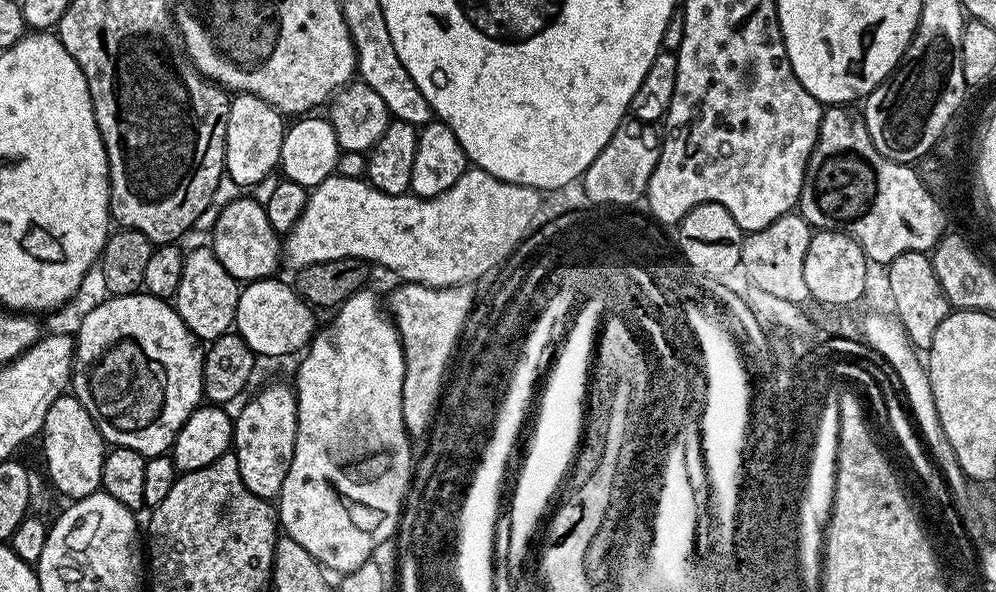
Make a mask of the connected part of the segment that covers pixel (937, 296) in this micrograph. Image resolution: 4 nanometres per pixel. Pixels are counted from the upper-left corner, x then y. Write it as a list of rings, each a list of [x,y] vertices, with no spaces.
[[[927,252],[898,254],[898,258],[887,264],[887,269],[891,293],[894,294],[892,312],[905,326],[909,340],[917,350],[931,348],[934,334],[938,334],[938,326],[942,326],[950,311],[946,294],[938,282],[938,276],[934,274],[931,255]]]

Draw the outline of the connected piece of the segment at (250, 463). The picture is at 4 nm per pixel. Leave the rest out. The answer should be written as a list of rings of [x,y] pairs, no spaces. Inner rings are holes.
[[[291,383],[268,384],[257,396],[252,396],[244,404],[240,413],[235,413],[232,426],[232,448],[238,458],[238,474],[242,482],[246,482],[246,490],[260,500],[275,501],[282,490],[282,482],[286,482],[286,474],[290,474],[290,462],[294,458],[294,442],[298,434],[298,406],[296,394]]]

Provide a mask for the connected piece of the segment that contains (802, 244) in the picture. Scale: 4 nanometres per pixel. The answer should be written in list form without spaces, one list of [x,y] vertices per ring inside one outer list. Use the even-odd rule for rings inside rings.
[[[796,212],[778,218],[762,230],[749,233],[744,239],[741,252],[741,269],[746,272],[746,278],[777,298],[803,305],[810,298],[803,267],[812,234],[811,225]]]

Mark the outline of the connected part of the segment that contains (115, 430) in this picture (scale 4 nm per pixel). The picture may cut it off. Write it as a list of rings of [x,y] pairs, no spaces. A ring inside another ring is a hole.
[[[143,290],[129,296],[108,296],[104,298],[101,304],[94,305],[81,318],[80,329],[74,332],[74,343],[76,353],[72,359],[70,392],[71,395],[78,398],[78,402],[82,402],[82,406],[86,406],[90,418],[94,418],[94,422],[100,433],[103,434],[105,441],[117,448],[138,450],[138,454],[142,454],[145,458],[165,455],[171,449],[172,443],[176,441],[178,430],[182,430],[186,418],[190,418],[193,410],[201,407],[204,400],[204,348],[201,341],[197,340],[196,335],[186,326],[186,322],[182,322],[182,318],[176,312],[175,307],[169,301],[154,298]]]

